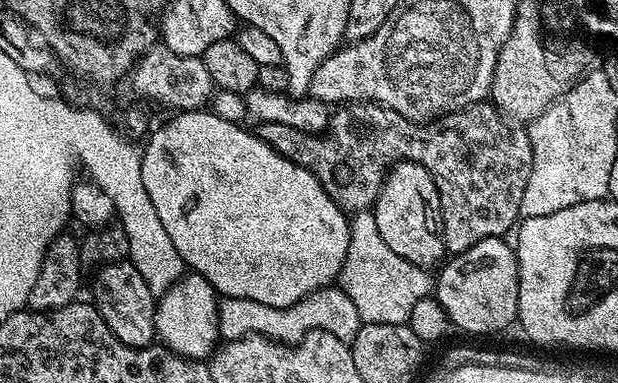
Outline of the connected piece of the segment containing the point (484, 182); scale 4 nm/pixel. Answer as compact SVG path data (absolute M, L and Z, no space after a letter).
M354 102L340 105L330 115L329 127L324 134L295 130L279 122L258 123L255 131L260 140L283 154L283 158L311 170L311 174L319 178L329 197L346 214L372 209L373 202L381 191L387 166L392 166L399 160L419 162L419 166L429 171L439 190L440 235L445 241L446 249L453 254L475 246L475 242L483 242L483 238L495 238L499 234L505 234L509 227L512 229L521 216L519 202L523 202L523 190L527 190L527 178L531 178L533 155L528 131L503 118L489 102L473 104L463 112L448 112L446 116L438 116L436 120L428 122L408 120L382 104Z

